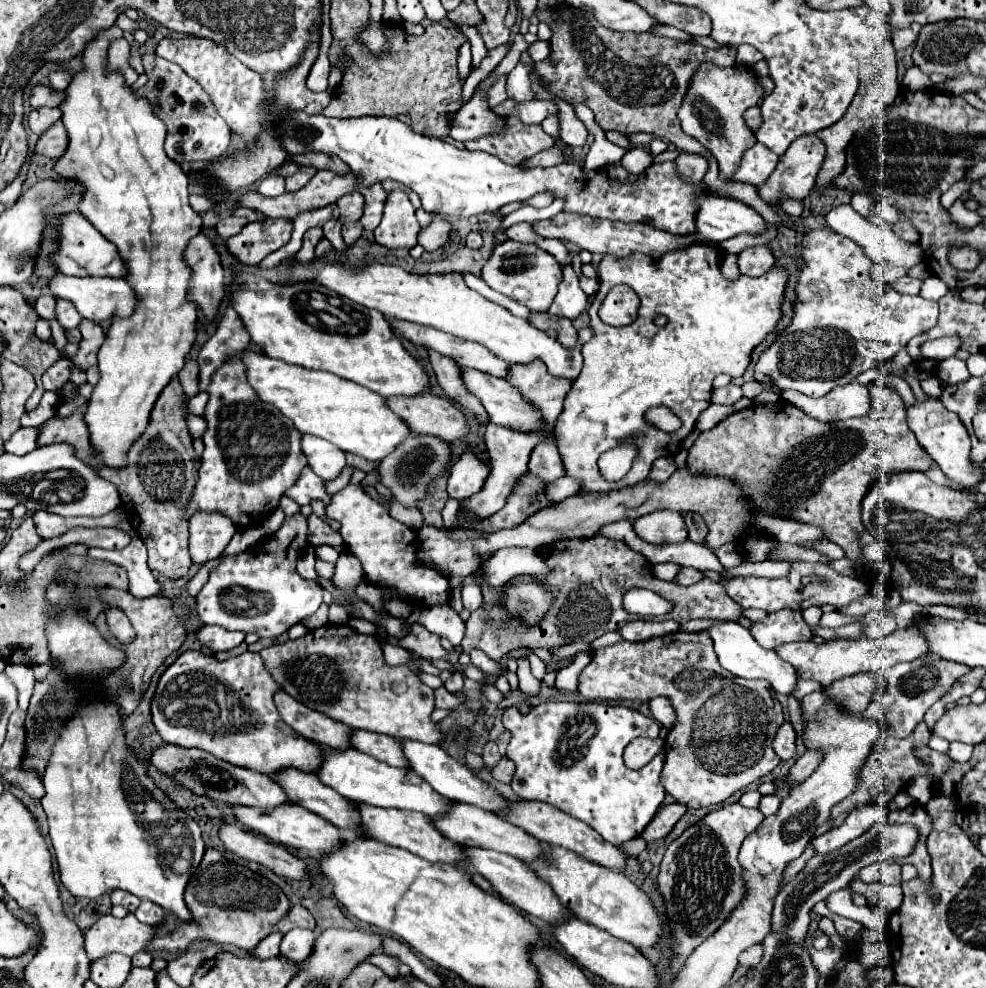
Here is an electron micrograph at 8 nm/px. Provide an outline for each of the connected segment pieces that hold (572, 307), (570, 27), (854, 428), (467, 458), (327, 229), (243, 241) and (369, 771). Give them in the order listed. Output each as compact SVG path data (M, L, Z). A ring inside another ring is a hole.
M564 265L564 279L558 285L558 295L552 307L548 309L548 315L576 319L586 305L588 305L588 295L580 289L578 277L572 271L572 265Z
M562 7L562 25L554 23L552 11L538 13L540 21L548 21L552 25L552 53L546 57L546 63L536 63L534 69L544 81L546 91L568 101L570 105L584 103L594 111L596 123L604 131L620 131L624 135L644 131L666 137L678 149L690 153L702 153L710 161L710 171L704 177L704 183L717 194L739 200L753 207L768 224L785 226L785 220L770 208L758 195L757 188L742 182L725 182L718 179L718 165L708 149L704 149L694 137L688 137L680 129L680 119L676 117L684 93L688 93L688 85L696 73L696 69L712 61L718 67L734 65L734 47L706 49L696 43L684 43L676 39L656 37L648 33L618 33L602 27L590 13L580 9Z
M884 385L882 391L884 395L874 397L870 413L838 423L820 423L788 401L780 401L774 407L750 407L732 413L714 429L700 433L700 437L688 449L690 473L714 475L734 481L742 489L744 501L748 501L748 505L756 513L772 513L774 517L788 517L822 527L824 537L838 543L846 551L846 559L860 563L860 535L864 533L860 519L860 501L876 483L876 477L904 471L926 471L932 463L906 423L906 405L902 403L900 395L888 385Z
M464 451L452 465L448 477L448 495L462 501L478 493L488 479L490 459L478 457L476 451Z
M336 219L336 221L328 221L324 227L324 235L330 239L332 247L342 251L346 245L344 245L344 239L342 239L342 223Z
M290 219L250 221L238 235L226 241L226 247L242 263L256 265L272 251L284 247L292 235Z
M318 745L322 753L322 763L316 769L316 775L320 781L334 791L338 791L342 797L348 797L356 803L368 803L378 807L398 807L398 809L410 809L420 811L428 817L438 817L446 811L448 799L436 793L422 777L418 777L412 769L398 769L390 767L382 761L376 761L370 755L360 753L358 749L328 749L326 745Z

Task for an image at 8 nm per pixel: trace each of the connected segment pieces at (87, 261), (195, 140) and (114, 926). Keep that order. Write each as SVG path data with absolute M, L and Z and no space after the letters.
M62 213L58 217L58 239L56 239L56 253L50 255L54 267L64 275L76 277L124 277L126 265L120 259L116 247L110 241L104 241L100 233L92 227L90 221L82 213Z
M156 53L142 55L144 71L148 75L148 83L138 91L142 97L146 97L154 109L154 113L166 123L168 135L164 149L168 157L172 157L178 163L184 161L214 161L222 157L230 145L230 129L226 121L216 113L216 107L212 105L212 99L204 89L200 89L198 81L192 81L184 69L180 69L176 63L170 63L162 57L156 57Z
M128 913L124 919L104 915L86 931L86 953L92 961L112 951L133 957L148 947L152 939L154 927L140 923L134 913Z

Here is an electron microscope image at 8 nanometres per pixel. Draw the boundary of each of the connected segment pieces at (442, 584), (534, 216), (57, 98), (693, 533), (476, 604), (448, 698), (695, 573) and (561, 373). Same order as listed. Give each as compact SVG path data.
M348 483L336 495L332 495L330 505L326 505L326 515L336 517L340 521L340 535L348 547L348 551L360 559L364 567L366 581L372 585L388 587L390 581L396 581L398 597L410 595L412 601L424 605L442 605L450 599L448 579L426 565L416 565L416 533L408 525L390 517L390 513L368 497L360 485Z
M556 197L554 203L552 203L550 207L544 207L544 209L520 207L518 211L510 213L510 215L504 219L502 227L506 229L506 227L510 227L510 225L514 225L514 223L520 223L520 221L528 221L528 223L532 223L532 221L538 221L538 219L550 219L550 217L554 217L554 215L564 207L564 203L566 203L564 197Z
M38 85L38 87L34 87L34 91L30 95L30 105L32 105L32 109L58 107L62 103L62 99L64 99L64 93L54 93L48 87Z
M686 511L682 513L684 517L684 523L688 527L688 533L690 533L690 539L694 543L700 543L700 545L706 545L706 535L708 535L708 525L704 521L704 517L700 513L694 513L694 511Z
M464 585L462 589L462 603L464 609L468 609L470 613L482 607L482 591L480 585Z
M444 687L434 689L434 699L436 699L436 707L442 707L442 709L454 709L462 703L462 699L458 695L448 693Z
M682 567L680 573L676 575L676 583L680 585L692 585L692 583L698 583L700 579L704 577L704 573L700 569L692 569L692 567Z
M328 261L320 263L320 271L314 283L328 287L342 297L348 297L368 309L378 309L384 317L396 317L420 325L430 325L434 329L446 331L466 341L476 341L496 353L496 357L512 363L528 363L532 359L542 359L548 371L556 377L564 377L574 381L582 369L580 347L592 339L592 329L582 329L578 333L578 345L574 349L564 349L556 339L548 337L544 331L532 327L526 319L514 317L504 307L488 301L480 293L472 291L460 273L450 275L416 275L408 273L398 265L382 265L368 263L364 267L348 269L344 261Z

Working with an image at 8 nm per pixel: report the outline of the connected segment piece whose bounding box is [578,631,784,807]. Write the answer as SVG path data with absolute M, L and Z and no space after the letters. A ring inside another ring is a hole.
M678 631L642 643L620 641L602 647L594 651L590 665L582 671L578 691L588 701L648 703L654 697L672 701L676 723L665 741L666 763L660 781L676 801L688 807L722 803L780 763L772 741L784 723L782 705L768 689L768 681L732 677L722 669L706 631ZM684 671L686 691L682 683Z

